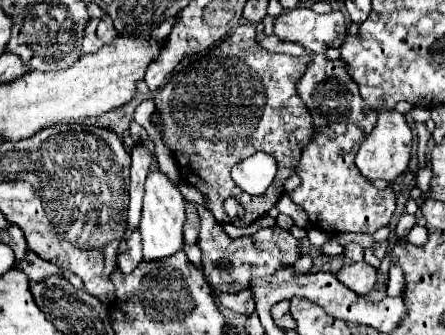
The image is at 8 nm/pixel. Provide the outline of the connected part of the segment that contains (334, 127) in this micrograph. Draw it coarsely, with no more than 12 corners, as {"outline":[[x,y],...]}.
{"outline":[[341,59],[297,91],[315,133],[291,193],[325,233],[373,235],[395,211],[353,163],[377,121]]}

